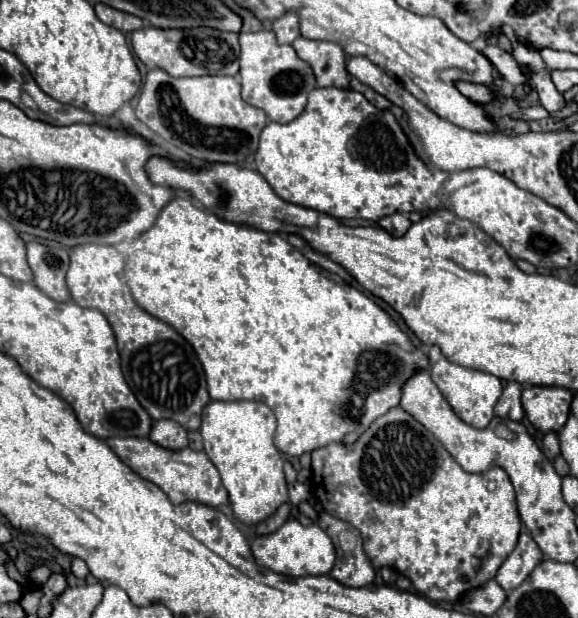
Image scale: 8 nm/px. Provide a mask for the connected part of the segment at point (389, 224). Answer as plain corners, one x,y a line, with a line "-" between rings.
390,214
386,218
382,218
378,222
378,226
382,226
386,232
390,232
392,236
402,236
406,234
406,230
410,228
410,220
404,214

